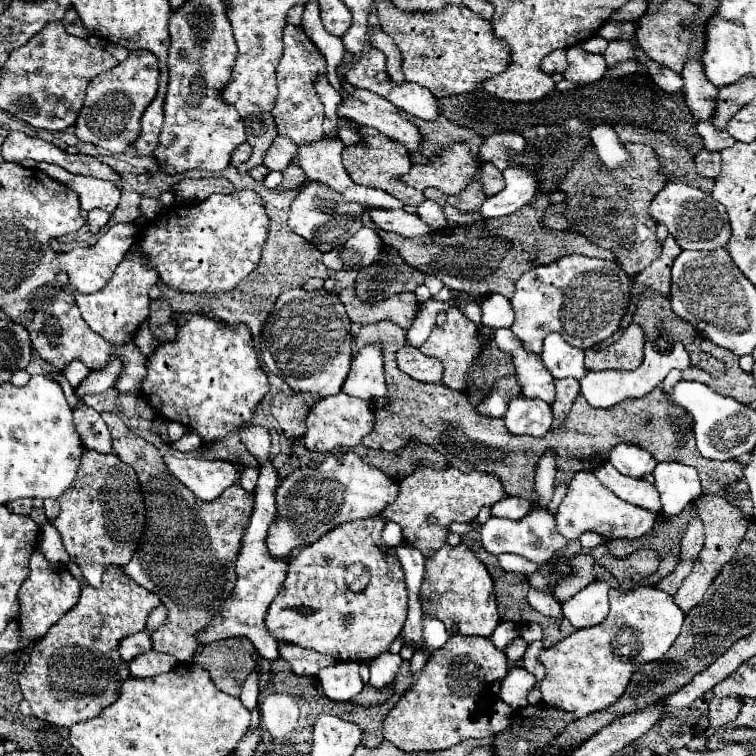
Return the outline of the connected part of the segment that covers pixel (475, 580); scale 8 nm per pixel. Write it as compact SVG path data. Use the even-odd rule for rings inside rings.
M446 544L436 550L432 558L426 558L420 604L424 616L442 620L450 636L464 634L490 638L500 622L494 598L494 582L486 566L482 566L482 562L478 562L478 558L464 544L458 544L456 548L450 548Z

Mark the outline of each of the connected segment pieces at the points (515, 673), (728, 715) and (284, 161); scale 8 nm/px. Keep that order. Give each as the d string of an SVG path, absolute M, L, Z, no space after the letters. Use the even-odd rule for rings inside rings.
M510 668L508 676L500 684L500 698L506 700L508 706L512 706L512 708L524 708L528 704L526 694L534 686L534 682L536 680L528 670Z
M714 698L710 702L710 710L708 710L708 720L712 728L720 728L726 726L728 722L732 722L742 708L742 698Z
M276 136L272 146L268 148L268 152L264 154L262 164L266 164L270 170L284 170L296 156L296 150L298 150L296 142L292 142L290 138Z

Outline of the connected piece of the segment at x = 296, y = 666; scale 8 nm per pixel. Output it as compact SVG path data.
M278 642L278 652L284 660L290 662L292 670L298 676L316 676L320 668L326 668L336 662L332 656L322 656L314 650L306 650L306 648L294 646L290 642Z

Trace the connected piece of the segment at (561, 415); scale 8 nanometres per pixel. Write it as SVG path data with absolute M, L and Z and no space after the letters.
M574 378L556 380L554 384L556 384L556 400L552 402L550 408L554 414L554 426L558 426L568 416L574 398L580 394L580 386L578 386L578 380L574 380Z

